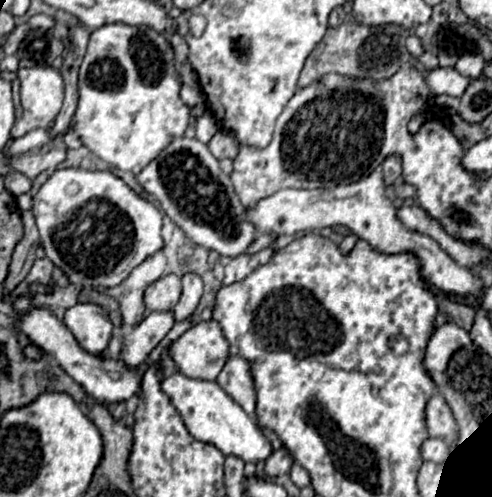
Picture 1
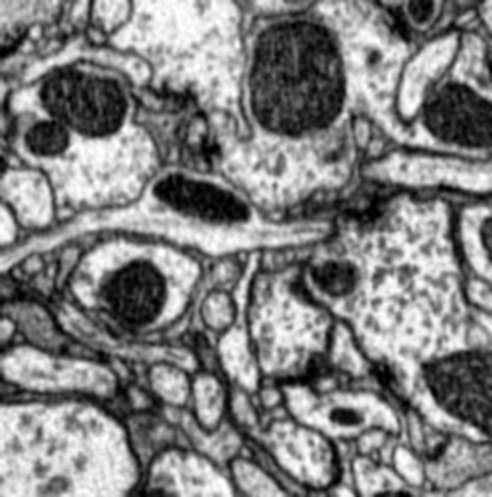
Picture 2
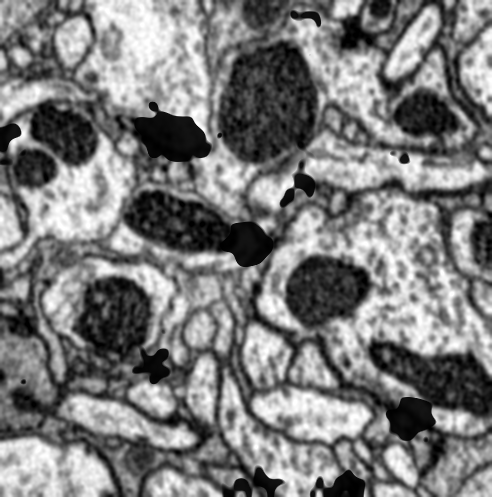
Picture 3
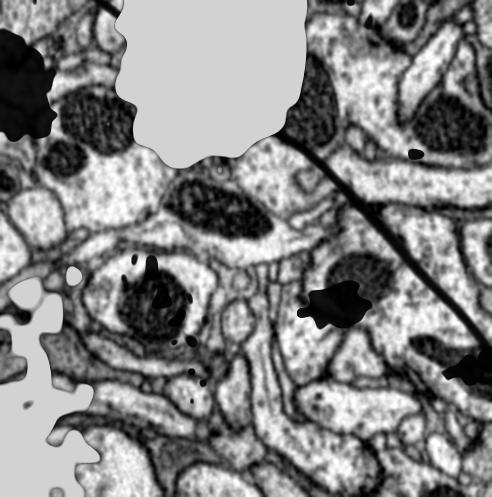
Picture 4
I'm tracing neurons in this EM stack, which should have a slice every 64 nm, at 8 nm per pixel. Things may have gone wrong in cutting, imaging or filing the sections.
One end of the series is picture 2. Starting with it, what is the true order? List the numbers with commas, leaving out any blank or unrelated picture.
2, 4, 3, 1

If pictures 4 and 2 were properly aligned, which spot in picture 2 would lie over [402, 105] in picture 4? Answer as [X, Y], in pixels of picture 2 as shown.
[409, 89]

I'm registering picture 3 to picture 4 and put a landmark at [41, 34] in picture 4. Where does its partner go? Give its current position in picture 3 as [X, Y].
[3, 47]

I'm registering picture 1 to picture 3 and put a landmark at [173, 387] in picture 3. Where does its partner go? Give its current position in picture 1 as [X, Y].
[114, 332]

